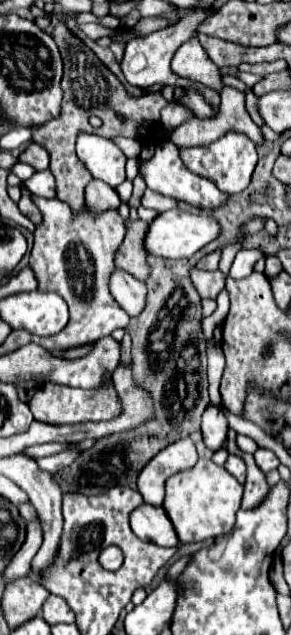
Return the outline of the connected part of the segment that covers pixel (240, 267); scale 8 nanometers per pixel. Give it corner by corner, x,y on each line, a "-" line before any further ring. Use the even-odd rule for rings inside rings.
252,248
252,250
240,250
234,258
234,264
230,268
230,278
234,280
242,280
242,278
248,278
254,270
254,264
258,260
266,258
266,254
262,252
262,248

